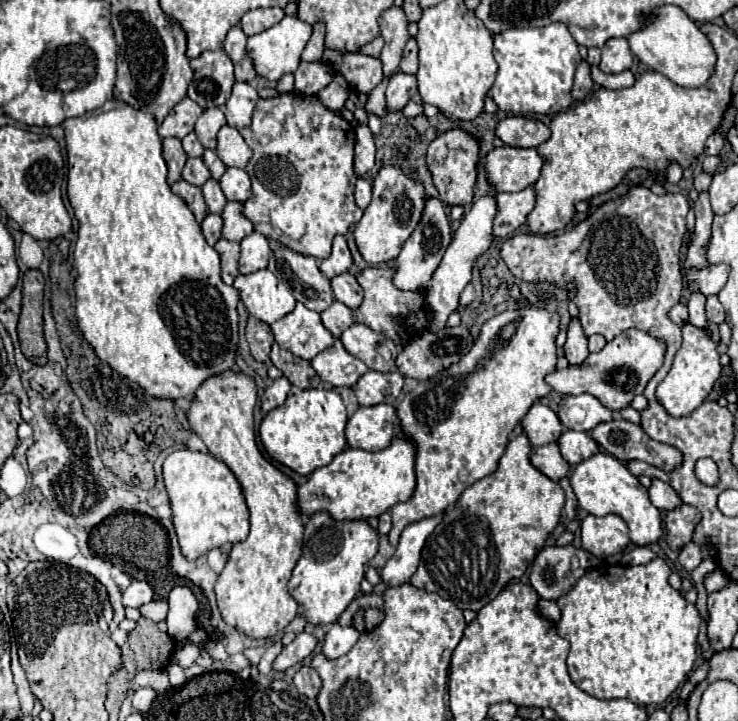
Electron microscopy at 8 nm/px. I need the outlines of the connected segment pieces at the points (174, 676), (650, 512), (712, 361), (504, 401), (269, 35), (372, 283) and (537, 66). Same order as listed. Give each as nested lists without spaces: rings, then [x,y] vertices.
[[[170,666],[170,668],[168,668],[168,674],[170,674],[170,686],[172,686],[172,688],[184,686],[186,676],[184,676],[184,670],[182,670],[180,666]]]
[[[596,452],[594,456],[576,464],[570,470],[570,484],[578,498],[578,506],[584,512],[594,514],[594,516],[604,516],[604,514],[622,516],[622,520],[628,524],[630,540],[636,546],[652,544],[662,536],[662,518],[660,518],[658,508],[652,506],[648,498],[648,490],[640,486],[638,478],[632,476],[618,458],[604,452]]]
[[[684,324],[682,326],[682,348],[674,356],[672,370],[668,372],[664,382],[658,386],[656,398],[668,410],[668,414],[686,416],[706,400],[714,382],[720,376],[720,370],[722,366],[720,366],[720,354],[716,352],[716,342],[712,342],[704,330]]]
[[[518,308],[506,310],[490,318],[474,342],[472,350],[462,358],[462,362],[438,372],[434,378],[418,382],[418,386],[408,392],[396,406],[402,430],[416,444],[416,492],[414,496],[390,508],[392,530],[388,534],[390,544],[398,544],[402,530],[422,518],[444,512],[448,506],[456,504],[460,494],[472,486],[476,480],[492,474],[496,470],[498,458],[504,454],[508,436],[520,424],[528,408],[542,396],[552,392],[546,384],[546,374],[556,370],[556,336],[560,332],[558,312],[548,312],[546,308]]]
[[[284,16],[278,24],[274,24],[272,28],[260,32],[260,34],[254,34],[248,38],[248,56],[254,60],[254,68],[260,76],[264,76],[266,80],[280,80],[282,74],[286,72],[294,72],[300,64],[300,54],[306,46],[306,42],[310,40],[312,36],[312,24],[300,20],[298,16]]]
[[[366,268],[364,272],[360,272],[358,284],[364,290],[364,302],[356,310],[356,318],[358,318],[358,322],[368,324],[372,330],[384,332],[388,338],[392,338],[396,344],[400,344],[400,336],[396,332],[394,318],[402,318],[408,332],[424,330],[426,328],[426,300],[424,300],[424,292],[414,294],[414,292],[398,290],[392,284],[392,274],[394,274],[392,268]]]
[[[552,22],[542,28],[510,28],[494,36],[494,60],[498,62],[496,82],[488,90],[488,96],[496,102],[500,112],[514,112],[514,114],[544,114],[554,116],[566,110],[572,104],[572,80],[578,64],[582,62],[578,54],[578,44],[568,32],[562,22]]]

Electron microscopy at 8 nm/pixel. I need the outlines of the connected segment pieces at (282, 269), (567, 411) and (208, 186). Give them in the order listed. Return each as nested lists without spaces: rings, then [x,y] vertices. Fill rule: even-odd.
[[[280,246],[274,250],[276,258],[276,274],[292,288],[292,294],[298,302],[314,312],[326,310],[332,302],[330,280],[320,272],[316,258],[298,254],[288,246]]]
[[[580,394],[580,396],[566,396],[560,402],[558,418],[564,424],[564,428],[590,432],[598,424],[612,420],[612,412],[606,410],[606,406],[602,406],[594,396]]]
[[[210,178],[210,180],[202,186],[202,192],[204,192],[204,200],[206,200],[208,210],[214,212],[214,214],[222,214],[222,210],[224,210],[224,206],[226,206],[228,200],[226,200],[226,196],[222,194],[220,184],[218,184],[214,178]]]

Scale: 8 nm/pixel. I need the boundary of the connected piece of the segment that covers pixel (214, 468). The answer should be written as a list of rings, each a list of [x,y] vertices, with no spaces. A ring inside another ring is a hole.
[[[188,448],[172,452],[164,460],[164,484],[170,496],[170,504],[174,510],[174,526],[178,534],[178,542],[182,548],[182,554],[190,560],[206,554],[212,548],[220,548],[226,542],[240,542],[245,540],[249,533],[249,513],[241,490],[240,482],[230,472],[230,468],[220,462],[210,452],[194,452]]]

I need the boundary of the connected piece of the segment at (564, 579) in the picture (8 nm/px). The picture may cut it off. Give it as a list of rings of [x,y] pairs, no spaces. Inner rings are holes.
[[[548,546],[542,548],[532,564],[530,586],[544,600],[558,600],[588,566],[596,566],[596,558],[586,550],[574,546]]]

